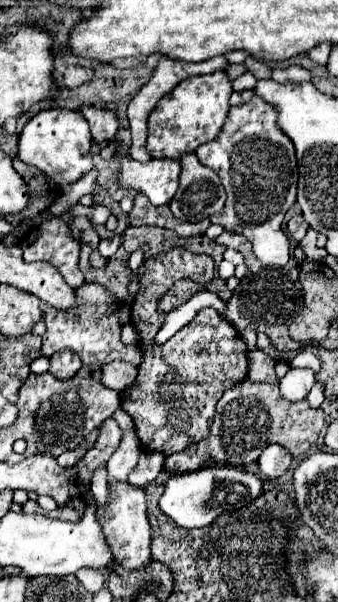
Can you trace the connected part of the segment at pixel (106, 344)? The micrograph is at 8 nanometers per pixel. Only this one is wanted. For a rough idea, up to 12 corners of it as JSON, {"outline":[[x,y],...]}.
{"outline":[[98,283],[74,289],[76,307],[44,309],[42,355],[140,365],[120,341],[118,301]]}

